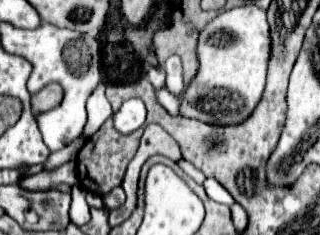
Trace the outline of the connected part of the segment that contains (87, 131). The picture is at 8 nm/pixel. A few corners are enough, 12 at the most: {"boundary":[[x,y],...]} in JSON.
{"boundary":[[98,85],[88,97],[84,137],[92,137],[112,117],[112,107]]}

